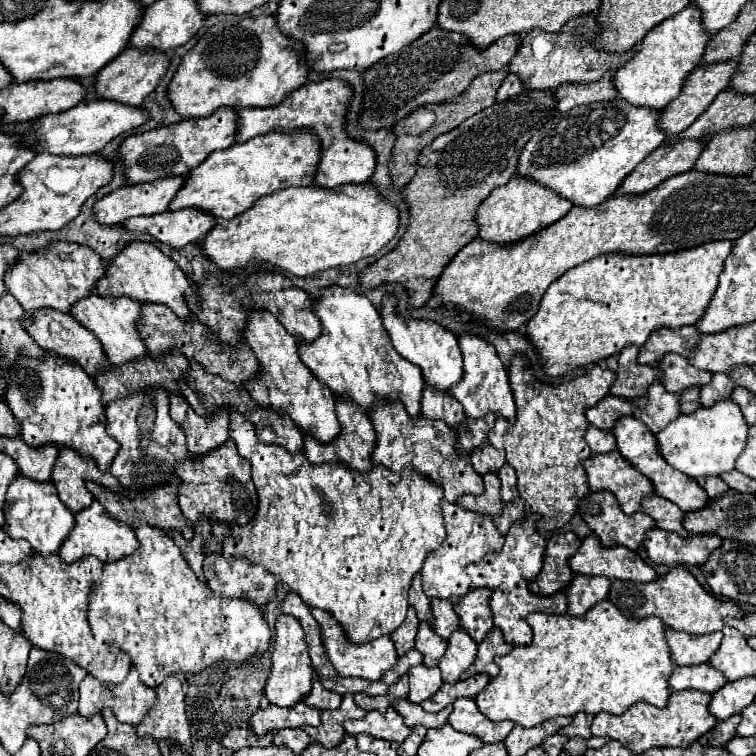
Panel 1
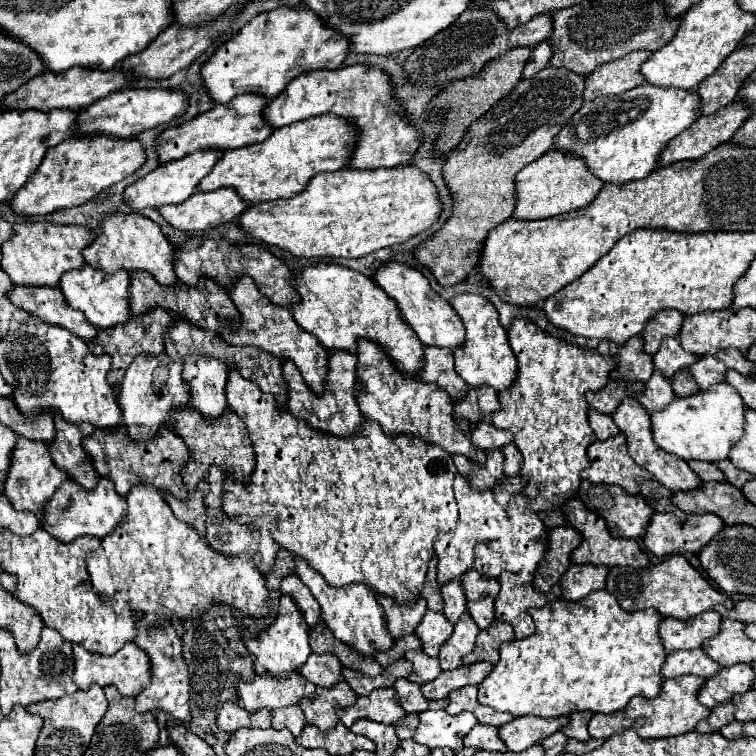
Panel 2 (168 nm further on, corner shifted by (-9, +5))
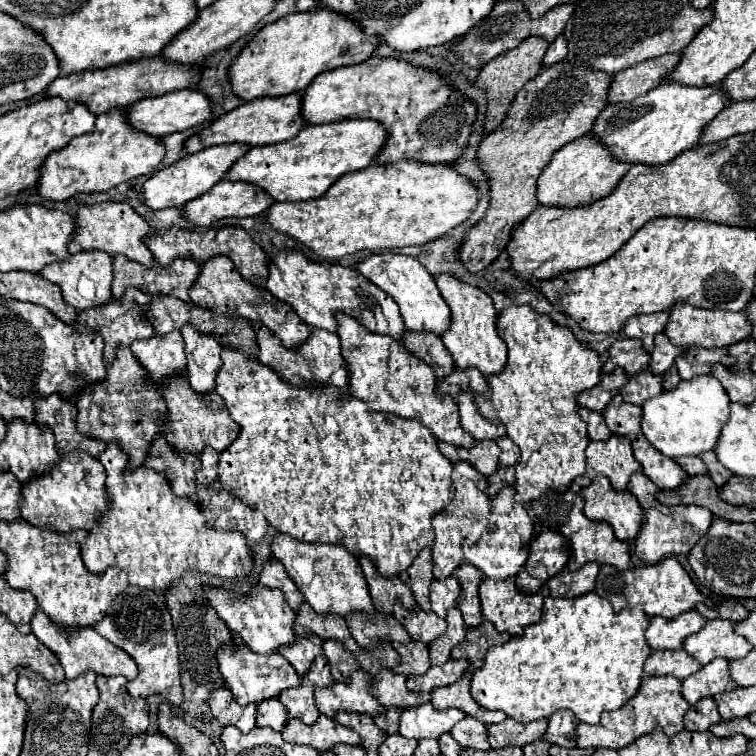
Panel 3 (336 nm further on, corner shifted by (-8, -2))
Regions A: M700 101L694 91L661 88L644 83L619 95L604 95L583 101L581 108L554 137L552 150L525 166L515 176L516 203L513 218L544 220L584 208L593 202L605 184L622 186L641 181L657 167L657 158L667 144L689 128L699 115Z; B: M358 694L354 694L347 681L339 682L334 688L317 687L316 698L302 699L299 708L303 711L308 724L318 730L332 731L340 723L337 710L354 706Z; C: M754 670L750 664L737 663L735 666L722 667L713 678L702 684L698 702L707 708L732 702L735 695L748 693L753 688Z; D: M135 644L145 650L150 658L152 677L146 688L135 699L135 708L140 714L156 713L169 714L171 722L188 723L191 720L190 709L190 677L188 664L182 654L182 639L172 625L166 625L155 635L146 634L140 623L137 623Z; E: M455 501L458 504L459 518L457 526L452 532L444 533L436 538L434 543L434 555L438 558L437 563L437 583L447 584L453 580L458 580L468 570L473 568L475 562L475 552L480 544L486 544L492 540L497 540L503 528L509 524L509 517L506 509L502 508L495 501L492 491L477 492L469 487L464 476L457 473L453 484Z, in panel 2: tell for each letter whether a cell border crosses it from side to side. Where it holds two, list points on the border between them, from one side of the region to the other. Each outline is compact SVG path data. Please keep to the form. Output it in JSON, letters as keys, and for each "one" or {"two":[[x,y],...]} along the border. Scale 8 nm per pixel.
{"A":{"two":[[552,149],[554,148],[562,153],[582,159],[588,171],[603,184]]},"B":"one","C":"one","D":"one","E":"one"}

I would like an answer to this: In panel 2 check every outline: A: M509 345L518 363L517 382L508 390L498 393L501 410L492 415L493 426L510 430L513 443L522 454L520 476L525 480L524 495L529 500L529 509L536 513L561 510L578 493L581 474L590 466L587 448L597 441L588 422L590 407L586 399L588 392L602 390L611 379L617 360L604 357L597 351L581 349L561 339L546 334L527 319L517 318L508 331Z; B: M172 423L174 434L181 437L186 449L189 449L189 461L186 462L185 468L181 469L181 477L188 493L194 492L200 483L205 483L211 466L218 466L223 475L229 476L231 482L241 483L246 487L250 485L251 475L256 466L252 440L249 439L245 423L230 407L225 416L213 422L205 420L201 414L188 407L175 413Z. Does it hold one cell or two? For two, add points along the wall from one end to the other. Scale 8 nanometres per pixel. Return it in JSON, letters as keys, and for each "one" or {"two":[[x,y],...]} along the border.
{"A":"one","B":"one"}

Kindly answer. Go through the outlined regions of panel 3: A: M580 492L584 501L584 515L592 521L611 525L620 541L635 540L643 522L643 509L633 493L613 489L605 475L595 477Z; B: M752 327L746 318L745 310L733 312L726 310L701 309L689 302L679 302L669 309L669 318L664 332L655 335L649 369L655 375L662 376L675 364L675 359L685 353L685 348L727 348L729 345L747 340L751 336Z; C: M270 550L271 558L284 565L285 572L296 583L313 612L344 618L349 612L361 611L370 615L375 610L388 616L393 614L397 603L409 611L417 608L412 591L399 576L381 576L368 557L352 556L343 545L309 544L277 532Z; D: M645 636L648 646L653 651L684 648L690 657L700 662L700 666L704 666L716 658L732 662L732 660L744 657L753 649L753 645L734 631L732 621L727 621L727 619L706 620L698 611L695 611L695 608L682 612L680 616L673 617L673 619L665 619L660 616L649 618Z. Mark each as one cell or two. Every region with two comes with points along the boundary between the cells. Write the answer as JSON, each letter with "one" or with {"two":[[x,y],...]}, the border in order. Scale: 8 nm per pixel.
{"A":"one","B":{"two":[[663,332],[674,344],[684,348]]},"C":{"two":[[356,557],[366,583],[375,609]]},"D":{"two":[[707,620],[702,628],[691,634],[683,642],[683,647]]}}

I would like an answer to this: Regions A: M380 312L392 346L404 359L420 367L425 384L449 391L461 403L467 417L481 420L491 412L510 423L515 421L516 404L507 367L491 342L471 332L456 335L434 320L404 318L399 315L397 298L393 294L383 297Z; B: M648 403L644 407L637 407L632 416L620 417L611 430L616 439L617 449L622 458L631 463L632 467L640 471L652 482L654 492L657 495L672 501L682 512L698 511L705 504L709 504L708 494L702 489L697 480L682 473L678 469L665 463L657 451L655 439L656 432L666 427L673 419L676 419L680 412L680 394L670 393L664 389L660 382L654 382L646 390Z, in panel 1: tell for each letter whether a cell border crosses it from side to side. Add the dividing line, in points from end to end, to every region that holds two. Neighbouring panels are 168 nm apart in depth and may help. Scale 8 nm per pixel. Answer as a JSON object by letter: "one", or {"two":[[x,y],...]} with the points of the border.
{"A":{"two":[[457,335],[457,344],[462,357],[462,373],[461,377],[449,390]]},"B":{"two":[[632,416],[643,422],[655,433]]}}

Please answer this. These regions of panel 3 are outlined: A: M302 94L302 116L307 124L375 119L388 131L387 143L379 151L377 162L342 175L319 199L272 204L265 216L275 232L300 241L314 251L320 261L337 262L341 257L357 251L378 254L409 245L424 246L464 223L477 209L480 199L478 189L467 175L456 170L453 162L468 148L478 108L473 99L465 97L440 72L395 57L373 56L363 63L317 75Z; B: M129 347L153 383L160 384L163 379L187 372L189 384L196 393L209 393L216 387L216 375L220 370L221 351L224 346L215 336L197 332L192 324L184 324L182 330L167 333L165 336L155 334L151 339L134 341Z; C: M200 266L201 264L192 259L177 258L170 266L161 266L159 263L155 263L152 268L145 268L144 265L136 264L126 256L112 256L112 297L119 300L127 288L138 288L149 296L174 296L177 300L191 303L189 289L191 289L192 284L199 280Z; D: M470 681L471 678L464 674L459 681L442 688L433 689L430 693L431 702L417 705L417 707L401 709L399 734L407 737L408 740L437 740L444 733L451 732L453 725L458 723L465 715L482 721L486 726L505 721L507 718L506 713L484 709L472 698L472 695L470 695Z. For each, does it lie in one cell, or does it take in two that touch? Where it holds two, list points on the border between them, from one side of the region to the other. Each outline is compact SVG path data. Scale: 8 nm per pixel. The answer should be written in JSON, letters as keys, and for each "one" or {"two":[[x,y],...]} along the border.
{"A":{"two":[[376,162],[391,163],[397,160],[413,159],[425,163],[452,164]]},"B":{"two":[[180,331],[184,344],[185,371]]},"C":"one","D":{"two":[[431,702],[436,708],[457,707],[465,714]]}}

